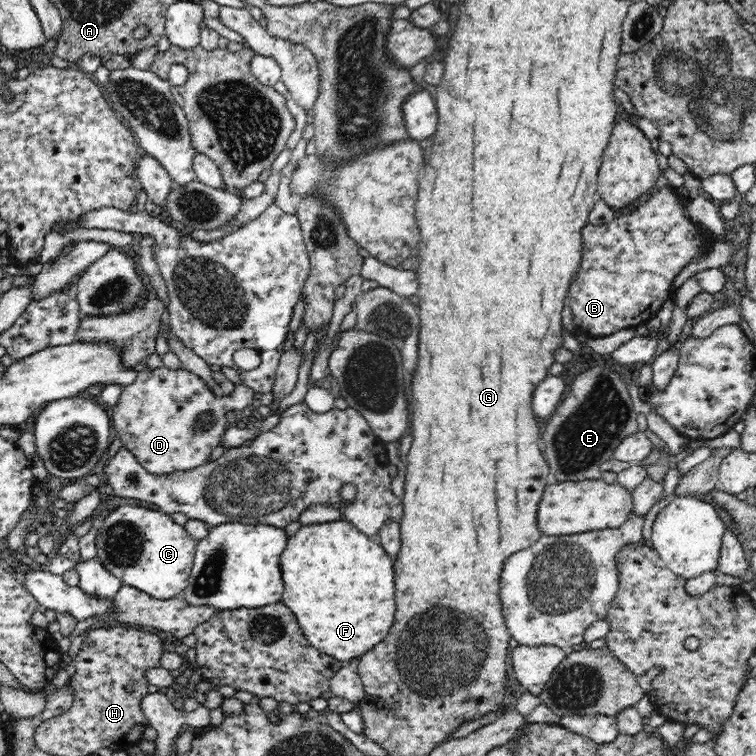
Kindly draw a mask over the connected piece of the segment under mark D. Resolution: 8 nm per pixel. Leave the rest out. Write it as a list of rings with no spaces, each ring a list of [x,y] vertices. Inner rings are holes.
[[[158,367],[154,370],[143,369],[137,372],[136,380],[124,386],[120,400],[116,406],[109,408],[111,423],[123,446],[138,459],[138,464],[149,473],[167,475],[196,468],[208,462],[212,448],[221,444],[222,435],[226,430],[225,414],[232,410],[249,410],[253,404],[253,392],[244,383],[235,385],[229,395],[222,395],[220,391],[214,393],[199,376],[193,372],[180,369]]]

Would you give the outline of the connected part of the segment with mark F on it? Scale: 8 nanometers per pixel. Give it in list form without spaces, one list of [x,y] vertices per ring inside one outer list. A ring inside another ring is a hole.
[[[344,520],[302,525],[302,528],[288,540],[286,550],[282,552],[282,558],[280,558],[280,566],[282,566],[282,578],[284,578],[284,598],[282,598],[282,602],[296,614],[296,618],[298,618],[298,622],[302,626],[302,633],[304,633],[311,646],[314,646],[314,648],[328,656],[334,657],[338,661],[349,662],[352,658],[359,658],[359,656],[374,648],[376,644],[385,640],[390,626],[394,622],[394,614],[396,614],[396,596],[394,596],[395,560],[384,551],[379,542],[378,544],[372,542],[366,534],[362,534],[352,523]]]

